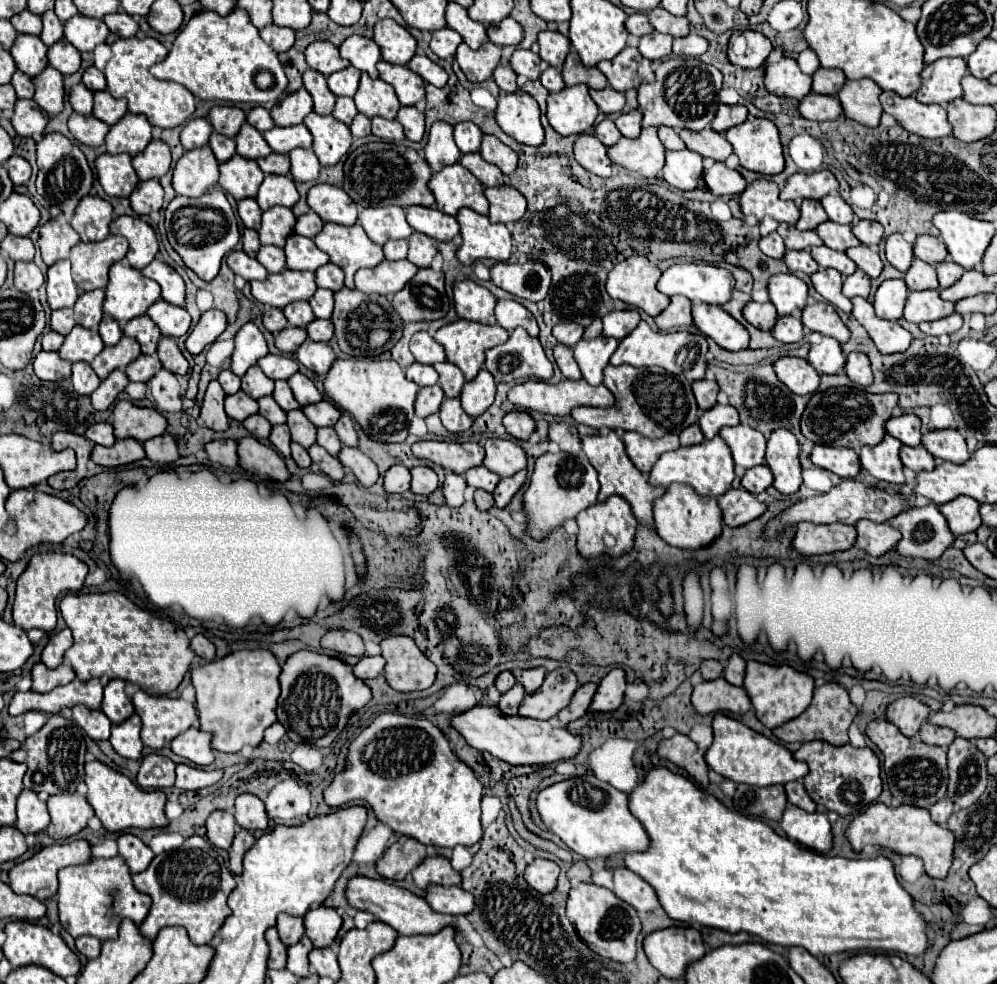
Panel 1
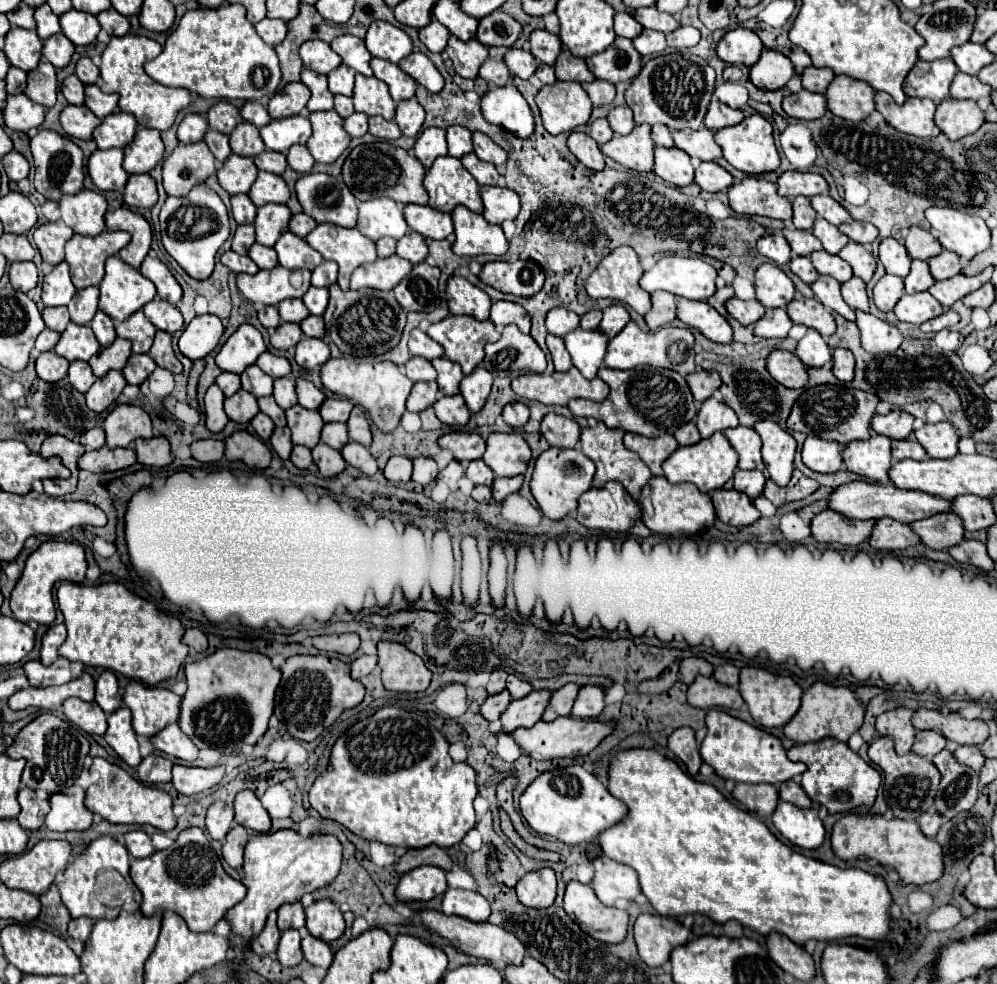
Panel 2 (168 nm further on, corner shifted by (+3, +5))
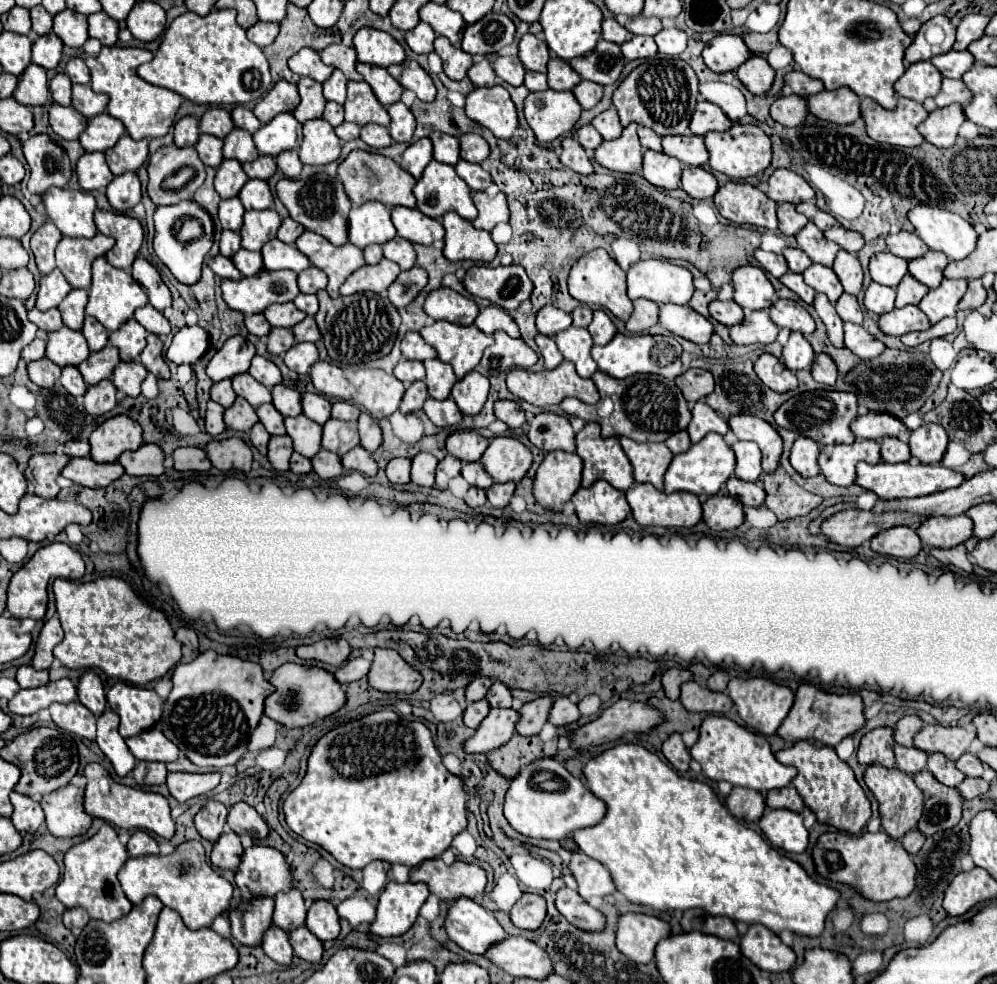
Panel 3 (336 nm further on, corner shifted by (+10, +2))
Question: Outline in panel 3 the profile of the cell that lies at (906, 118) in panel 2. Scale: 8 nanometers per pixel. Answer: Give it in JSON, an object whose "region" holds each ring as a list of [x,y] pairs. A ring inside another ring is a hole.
{"region":[[[862,98],[860,110],[870,138],[906,148],[914,148],[924,142],[924,138],[918,132],[918,124],[926,120],[928,112],[922,104],[908,98],[900,98],[894,110],[884,110],[874,100]]]}

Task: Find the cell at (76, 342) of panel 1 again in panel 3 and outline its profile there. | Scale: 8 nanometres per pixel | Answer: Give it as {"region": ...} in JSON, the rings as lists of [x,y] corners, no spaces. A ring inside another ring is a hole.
{"region":[[[60,328],[56,332],[50,332],[48,344],[46,344],[46,358],[50,358],[58,366],[78,366],[90,356],[90,348],[86,344],[86,338],[78,330]]]}

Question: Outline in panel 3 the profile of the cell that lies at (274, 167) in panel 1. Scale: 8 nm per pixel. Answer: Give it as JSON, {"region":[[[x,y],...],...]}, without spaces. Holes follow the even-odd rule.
{"region":[[[258,156],[252,162],[244,162],[242,164],[244,172],[250,178],[260,178],[260,180],[268,180],[274,172],[276,172],[276,162],[272,156]]]}

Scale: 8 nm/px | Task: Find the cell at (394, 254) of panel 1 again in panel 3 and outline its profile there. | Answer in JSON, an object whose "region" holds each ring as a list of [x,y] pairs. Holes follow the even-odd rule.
{"region":[[[370,244],[370,246],[364,248],[364,260],[366,260],[366,264],[376,264],[376,262],[380,262],[382,258],[384,258],[384,254],[382,254],[382,246],[378,246],[378,244]]]}

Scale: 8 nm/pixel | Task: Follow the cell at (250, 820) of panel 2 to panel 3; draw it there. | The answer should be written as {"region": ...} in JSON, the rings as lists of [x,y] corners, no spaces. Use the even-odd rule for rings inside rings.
{"region":[[[238,802],[230,808],[228,812],[228,826],[238,834],[248,834],[250,838],[266,838],[268,834],[268,824],[266,820],[246,802]]]}

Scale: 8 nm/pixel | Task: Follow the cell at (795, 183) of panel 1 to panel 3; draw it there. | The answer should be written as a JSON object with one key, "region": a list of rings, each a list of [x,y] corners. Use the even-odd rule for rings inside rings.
{"region":[[[778,168],[770,178],[768,178],[768,198],[772,198],[774,202],[792,202],[792,204],[800,204],[806,200],[814,198],[814,190],[812,186],[796,172],[786,170],[786,168]]]}

